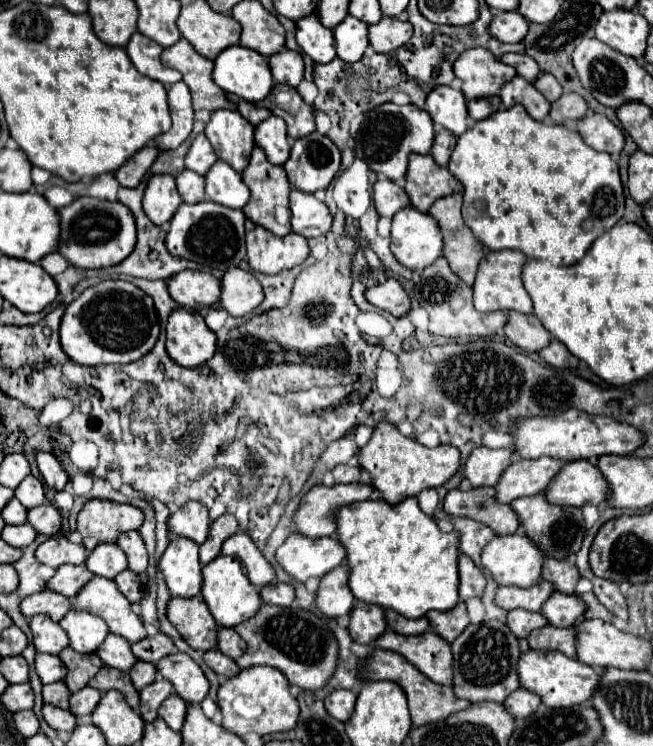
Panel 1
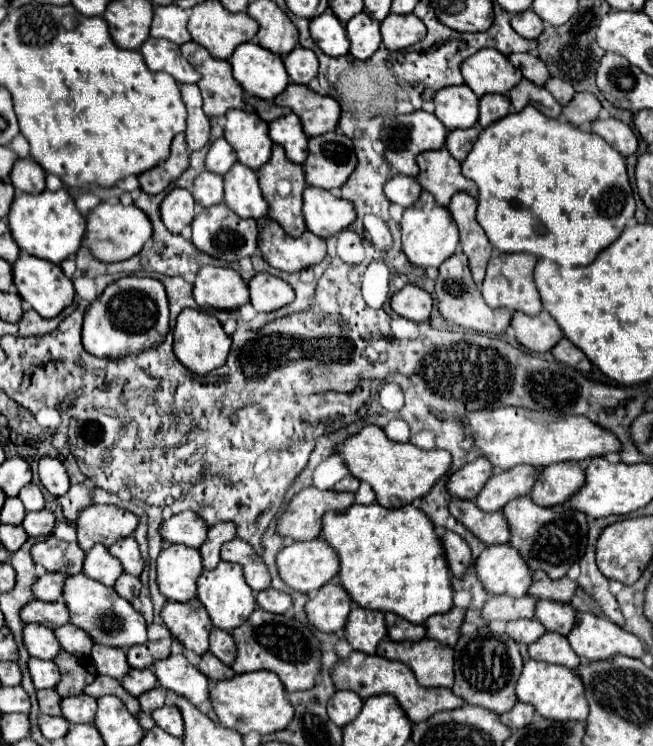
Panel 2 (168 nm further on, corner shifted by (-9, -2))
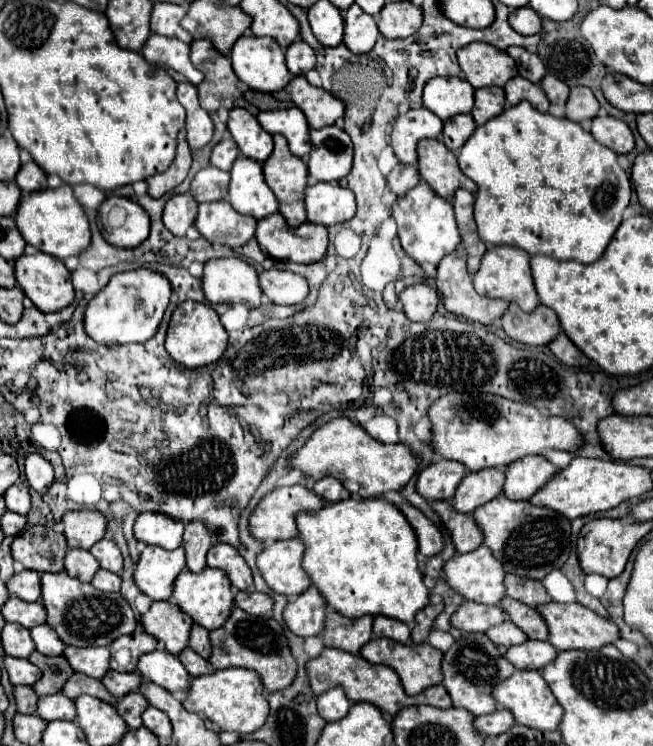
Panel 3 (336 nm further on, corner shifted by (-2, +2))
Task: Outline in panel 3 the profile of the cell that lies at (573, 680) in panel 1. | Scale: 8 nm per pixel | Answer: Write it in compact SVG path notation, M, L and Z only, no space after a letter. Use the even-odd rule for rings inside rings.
M525 670L525 672L513 672L511 678L501 682L499 686L493 688L493 698L497 702L497 708L509 710L515 718L517 724L523 724L527 728L535 730L557 730L557 724L561 722L563 708L557 704L553 692L549 692L549 686L545 680L541 680L539 670Z

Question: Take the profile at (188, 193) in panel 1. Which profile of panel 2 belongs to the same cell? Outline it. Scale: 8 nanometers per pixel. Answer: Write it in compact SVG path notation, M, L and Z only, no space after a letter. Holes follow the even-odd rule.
M204 170L196 180L192 188L192 196L196 204L200 206L214 206L220 204L224 198L224 188L222 188L222 176Z

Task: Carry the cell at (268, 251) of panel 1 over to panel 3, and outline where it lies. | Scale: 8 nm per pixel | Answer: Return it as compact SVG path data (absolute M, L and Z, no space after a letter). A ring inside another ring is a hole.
M281 214L259 220L255 236L267 256L303 264L323 260L329 244L325 226L305 222L297 228L289 228Z

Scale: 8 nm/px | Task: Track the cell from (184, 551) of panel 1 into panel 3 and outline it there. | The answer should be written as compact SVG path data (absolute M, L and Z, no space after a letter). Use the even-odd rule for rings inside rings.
M145 546L141 552L133 580L137 588L151 600L167 600L173 592L173 580L185 570L185 550L163 550L157 546Z

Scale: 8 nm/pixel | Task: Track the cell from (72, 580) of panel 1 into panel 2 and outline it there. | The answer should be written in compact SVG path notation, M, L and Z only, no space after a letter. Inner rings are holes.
M48 572L44 574L42 578L36 580L34 584L34 596L38 600L44 600L44 602L58 602L62 600L64 596L64 582L66 582L66 574L60 574L60 572Z

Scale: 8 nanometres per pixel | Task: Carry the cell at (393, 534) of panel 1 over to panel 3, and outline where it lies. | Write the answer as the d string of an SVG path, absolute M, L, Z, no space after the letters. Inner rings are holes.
M347 498L335 504L329 504L317 512L297 514L299 538L305 544L303 552L303 570L309 574L311 584L321 592L325 602L343 614L345 618L369 616L387 616L401 620L405 624L413 622L417 610L429 604L429 590L423 584L423 574L417 566L417 538L401 510L383 498L355 500Z

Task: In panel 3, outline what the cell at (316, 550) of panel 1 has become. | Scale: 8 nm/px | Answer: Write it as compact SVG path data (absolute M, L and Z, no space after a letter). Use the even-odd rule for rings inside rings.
M297 538L269 544L257 556L257 568L277 594L293 598L309 588L309 576L301 572L301 540Z

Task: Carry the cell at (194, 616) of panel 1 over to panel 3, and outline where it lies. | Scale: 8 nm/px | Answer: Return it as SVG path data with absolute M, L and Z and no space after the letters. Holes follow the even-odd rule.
M153 602L149 612L141 616L143 630L165 644L165 650L179 654L189 644L189 628L193 620L181 614L173 602Z

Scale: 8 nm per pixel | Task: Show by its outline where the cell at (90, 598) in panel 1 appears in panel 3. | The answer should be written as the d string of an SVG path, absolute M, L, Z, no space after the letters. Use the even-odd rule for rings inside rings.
M65 572L41 574L41 600L47 612L45 624L49 624L67 646L109 646L115 638L131 634L137 626L129 602L119 592L101 592L91 584L65 576Z

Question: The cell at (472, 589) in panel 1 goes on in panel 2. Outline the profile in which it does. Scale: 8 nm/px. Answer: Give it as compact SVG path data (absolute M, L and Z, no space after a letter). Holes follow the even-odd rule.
M446 532L442 536L442 542L444 542L444 548L446 548L446 558L448 558L448 564L450 564L450 572L456 576L456 578L462 578L472 562L472 552L470 552L470 546L454 532Z

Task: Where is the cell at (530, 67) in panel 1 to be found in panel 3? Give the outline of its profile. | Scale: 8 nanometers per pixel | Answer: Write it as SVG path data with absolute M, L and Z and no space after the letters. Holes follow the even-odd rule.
M509 46L507 54L517 62L519 74L531 80L533 84L537 84L545 76L545 66L537 54L531 54L521 46Z

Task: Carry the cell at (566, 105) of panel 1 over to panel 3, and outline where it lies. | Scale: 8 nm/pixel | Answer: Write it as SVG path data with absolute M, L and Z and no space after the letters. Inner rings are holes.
M571 88L567 100L567 118L573 122L581 122L585 118L595 118L599 110L599 102L589 88Z

